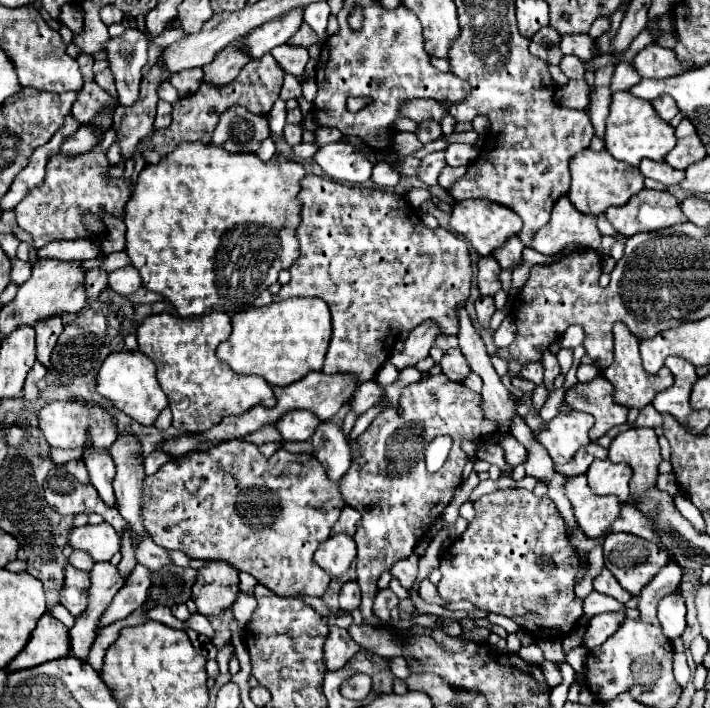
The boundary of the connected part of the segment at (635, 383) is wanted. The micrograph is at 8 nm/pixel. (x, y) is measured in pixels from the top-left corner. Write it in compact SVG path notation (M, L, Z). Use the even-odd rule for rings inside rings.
M614 324L614 364L608 366L602 376L606 380L610 380L616 388L616 402L626 406L626 408L644 408L648 406L654 396L666 388L672 386L672 374L668 368L662 368L658 374L646 374L646 370L642 368L640 362L640 352L638 352L638 340L630 334L630 330L626 330L624 324Z

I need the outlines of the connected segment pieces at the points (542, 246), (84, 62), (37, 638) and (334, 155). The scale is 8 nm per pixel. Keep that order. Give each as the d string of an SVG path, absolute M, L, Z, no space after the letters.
M564 194L556 200L550 222L542 230L538 230L538 236L534 238L534 246L530 248L550 256L558 254L568 244L578 244L598 250L602 234L596 228L596 220L598 216L594 214L578 212Z
M78 54L76 60L78 60L80 72L84 76L84 86L82 86L76 102L72 104L72 118L76 118L80 124L88 124L98 114L110 110L118 102L114 102L114 98L94 82L94 74L92 74L94 58L88 54Z
M50 614L42 616L38 622L30 642L24 646L24 650L8 664L6 672L18 672L24 668L34 668L44 662L64 658L68 656L68 630L64 624Z
M346 142L322 146L314 154L314 160L326 172L326 176L348 184L362 184L372 174L370 160Z

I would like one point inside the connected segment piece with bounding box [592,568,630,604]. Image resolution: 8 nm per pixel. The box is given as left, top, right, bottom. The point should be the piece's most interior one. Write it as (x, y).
(606, 583)

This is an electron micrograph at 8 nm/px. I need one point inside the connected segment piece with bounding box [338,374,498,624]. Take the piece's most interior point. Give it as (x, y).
(399, 499)

